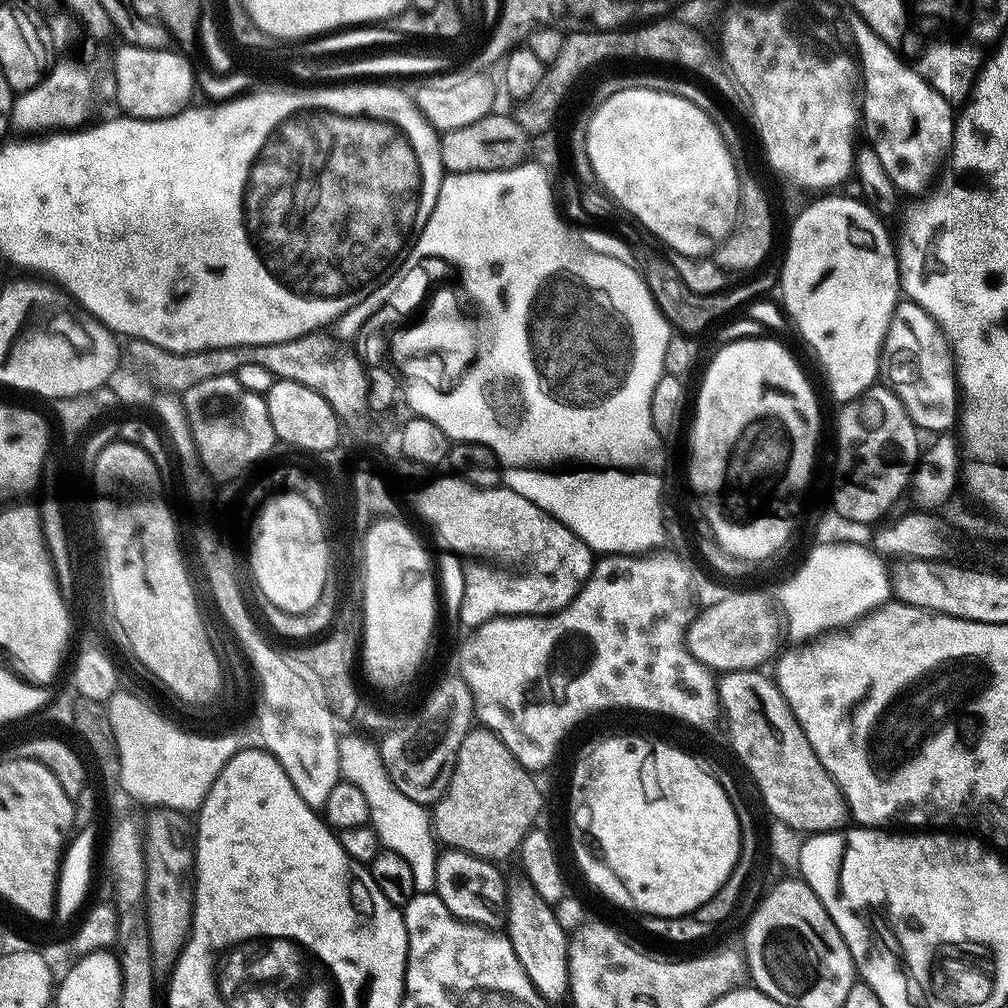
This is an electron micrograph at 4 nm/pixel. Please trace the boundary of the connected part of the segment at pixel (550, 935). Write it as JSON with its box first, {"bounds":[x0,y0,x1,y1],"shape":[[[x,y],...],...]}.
{"bounds":[506,874,568,1000],"shape":[[[520,874],[517,880],[509,879],[506,884],[506,935],[514,946],[514,954],[524,967],[524,973],[530,978],[532,985],[544,996],[555,1000],[567,997],[568,963],[566,929],[558,924],[553,912],[553,905],[547,904],[534,890],[528,877]]]}

